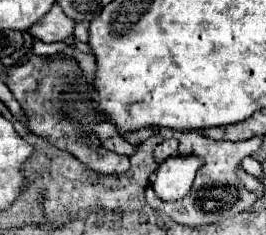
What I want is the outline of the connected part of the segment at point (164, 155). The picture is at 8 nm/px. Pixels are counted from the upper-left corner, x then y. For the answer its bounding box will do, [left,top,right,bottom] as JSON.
[155,138,179,162]

